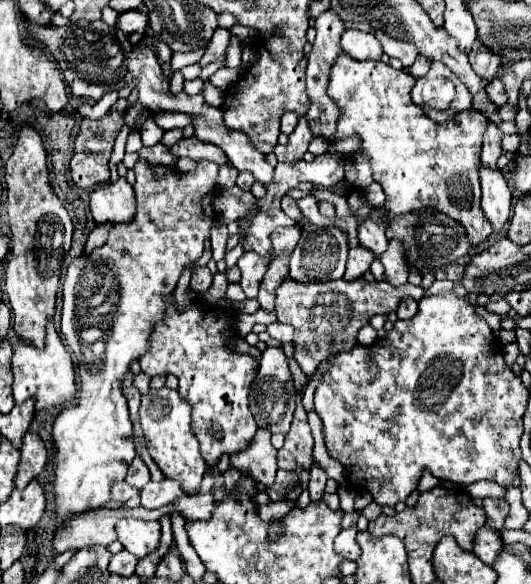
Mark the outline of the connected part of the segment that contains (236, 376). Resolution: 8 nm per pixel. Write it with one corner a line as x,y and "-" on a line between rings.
166,296
166,312
150,336
150,350
140,358
142,372
148,376
174,374
180,380
180,396
192,404
192,432
200,442
202,456
208,466
228,452
244,450
258,430
248,408
250,384
258,372
258,362
252,356
234,354
228,348
228,338
234,334
234,314
203,308
199,303
188,310
178,310
174,298

